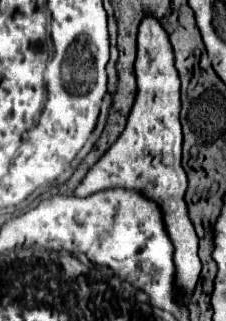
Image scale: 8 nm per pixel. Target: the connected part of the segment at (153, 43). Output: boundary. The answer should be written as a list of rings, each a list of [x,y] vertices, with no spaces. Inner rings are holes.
[[[147,16],[139,26],[139,40],[137,40],[137,98],[129,114],[127,128],[119,136],[119,140],[99,158],[99,162],[87,172],[85,180],[75,190],[77,196],[89,196],[99,190],[107,188],[133,188],[149,198],[153,198],[165,218],[165,228],[169,238],[175,246],[175,268],[177,268],[177,284],[181,290],[185,288],[187,294],[193,292],[201,262],[197,256],[197,234],[187,216],[185,204],[185,190],[187,190],[187,176],[181,166],[181,124],[179,124],[179,74],[175,70],[173,50],[167,32],[161,24]],[[147,172],[147,182],[145,182]]]

